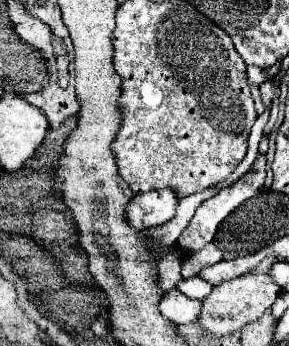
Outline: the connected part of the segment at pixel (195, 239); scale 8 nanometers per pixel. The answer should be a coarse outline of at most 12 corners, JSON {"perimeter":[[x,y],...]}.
{"perimeter":[[259,154],[245,178],[197,208],[183,232],[185,252],[213,240],[241,202],[261,190],[267,156]]}

